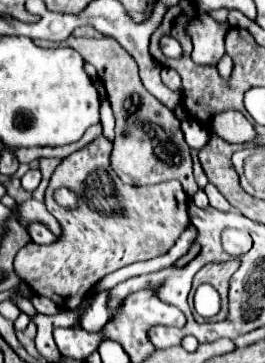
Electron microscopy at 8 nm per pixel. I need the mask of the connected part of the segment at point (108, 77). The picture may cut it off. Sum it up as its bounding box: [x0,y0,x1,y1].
[62,37,198,197]

